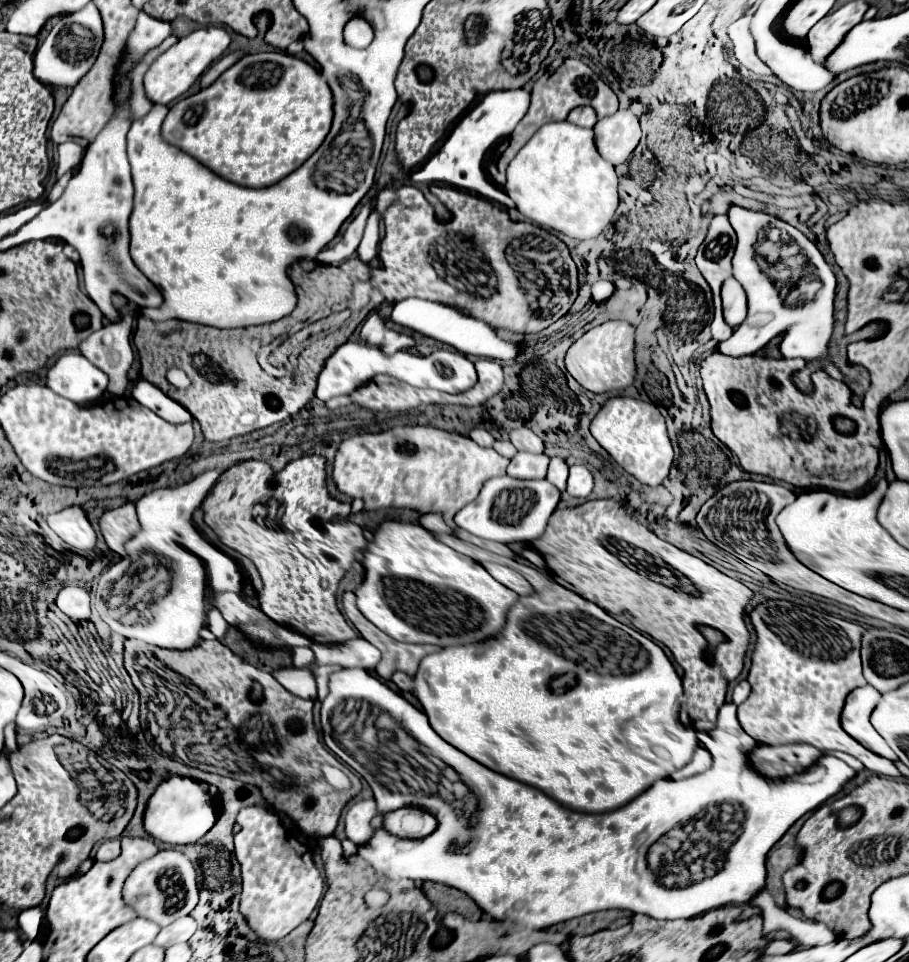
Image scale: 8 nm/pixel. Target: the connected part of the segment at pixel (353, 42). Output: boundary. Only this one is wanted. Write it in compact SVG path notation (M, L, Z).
M362 15L352 17L344 27L344 41L356 49L368 47L372 43L372 35L374 35L372 25L366 23L366 19Z

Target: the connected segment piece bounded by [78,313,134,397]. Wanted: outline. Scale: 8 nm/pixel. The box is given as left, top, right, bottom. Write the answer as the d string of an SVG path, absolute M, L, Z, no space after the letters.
M126 313L120 325L104 325L100 331L94 331L88 339L84 339L78 349L80 353L94 363L98 369L106 371L110 377L108 391L114 397L122 397L126 389L126 373L132 365L132 347L130 347L130 327L134 315Z

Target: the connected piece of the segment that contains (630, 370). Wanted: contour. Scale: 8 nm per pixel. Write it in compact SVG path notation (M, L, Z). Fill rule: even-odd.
M606 321L590 331L586 331L564 357L568 373L588 391L606 393L622 391L634 381L634 327L626 321Z

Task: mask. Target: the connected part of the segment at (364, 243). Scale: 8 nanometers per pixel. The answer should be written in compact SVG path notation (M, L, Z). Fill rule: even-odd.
M372 209L370 215L368 215L368 221L366 221L366 227L364 227L364 237L362 237L360 247L358 247L358 251L356 251L356 255L358 255L358 259L360 259L362 263L370 263L370 261L376 257L376 253L378 253L380 241L379 221L380 215L378 215L378 211Z

